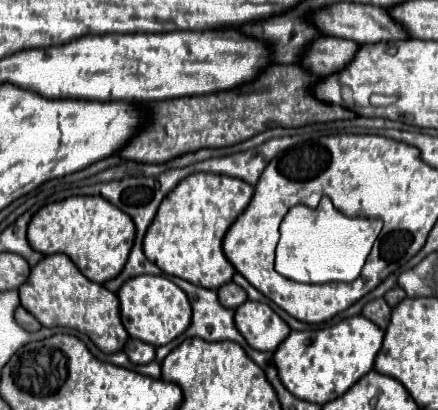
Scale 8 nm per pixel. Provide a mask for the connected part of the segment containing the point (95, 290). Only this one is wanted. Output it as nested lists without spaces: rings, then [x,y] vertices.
[[[58,253],[44,257],[32,267],[30,279],[18,289],[20,301],[44,327],[70,327],[86,333],[102,353],[118,353],[128,341],[128,333],[120,321],[118,297],[106,287],[88,281],[70,257]]]

